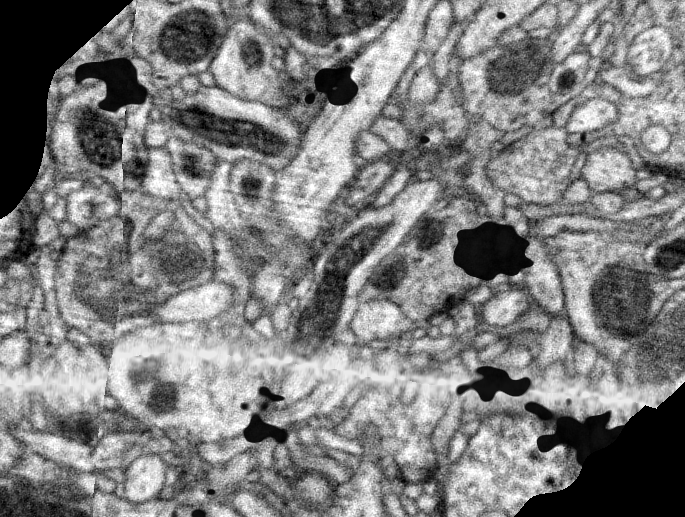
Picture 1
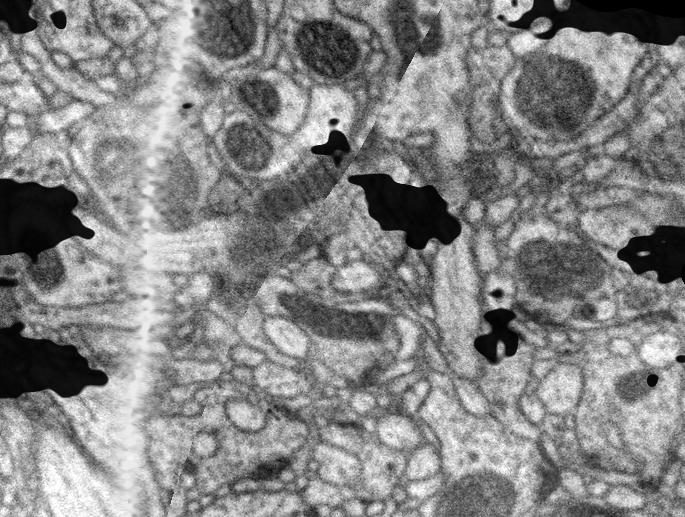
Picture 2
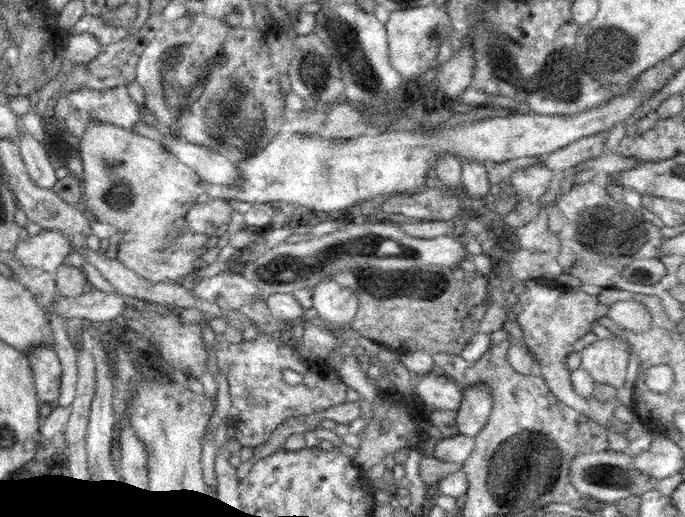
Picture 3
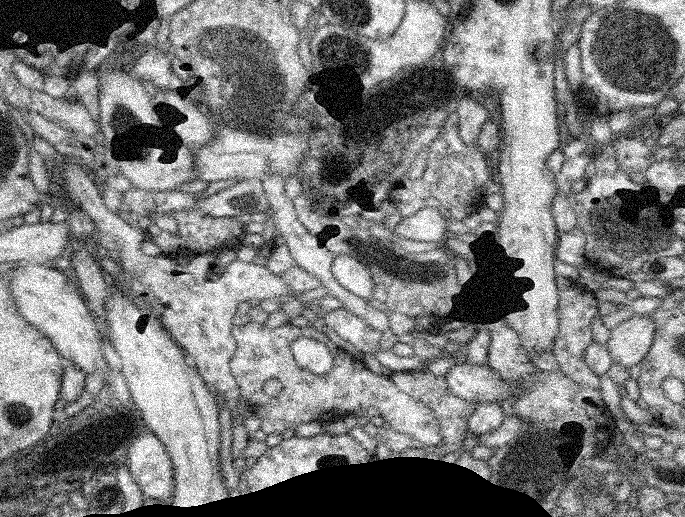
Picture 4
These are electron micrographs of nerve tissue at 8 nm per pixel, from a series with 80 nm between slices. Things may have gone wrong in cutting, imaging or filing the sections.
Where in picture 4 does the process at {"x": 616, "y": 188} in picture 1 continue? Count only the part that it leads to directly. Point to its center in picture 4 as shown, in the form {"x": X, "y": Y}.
{"x": 627, "y": 344}

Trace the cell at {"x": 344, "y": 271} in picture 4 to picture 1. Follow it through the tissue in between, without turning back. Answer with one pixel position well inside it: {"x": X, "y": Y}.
{"x": 379, "y": 319}

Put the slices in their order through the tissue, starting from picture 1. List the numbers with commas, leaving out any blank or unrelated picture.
1, 3, 2, 4

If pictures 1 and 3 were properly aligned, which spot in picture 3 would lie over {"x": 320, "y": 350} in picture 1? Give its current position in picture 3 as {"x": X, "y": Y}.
{"x": 279, "y": 290}

